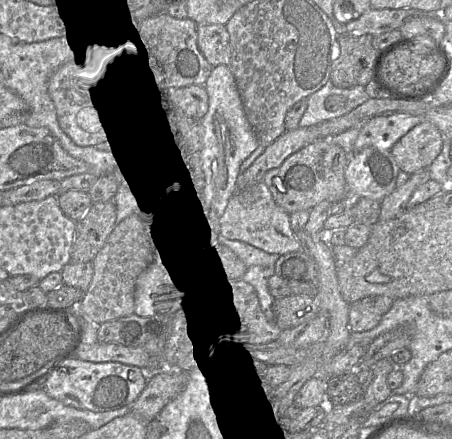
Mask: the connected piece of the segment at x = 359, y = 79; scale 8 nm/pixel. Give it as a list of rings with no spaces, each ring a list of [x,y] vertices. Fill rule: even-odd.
[[[345,33],[338,37],[340,49],[335,61],[332,61],[330,81],[338,88],[349,89],[356,86],[365,87],[371,80],[378,50],[373,45],[373,36],[369,34]]]

